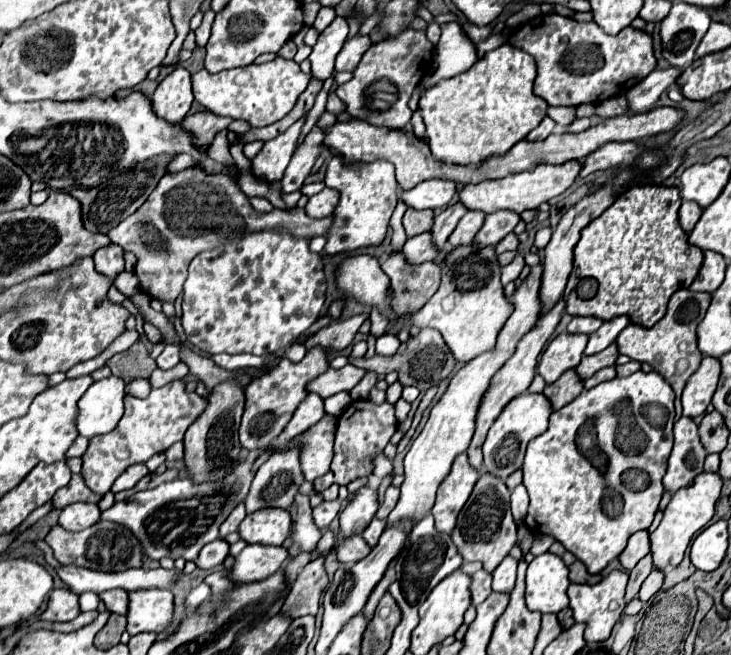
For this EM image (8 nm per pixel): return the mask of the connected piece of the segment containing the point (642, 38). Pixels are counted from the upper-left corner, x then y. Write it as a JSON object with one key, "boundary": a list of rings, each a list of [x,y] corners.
{"boundary":[[[549,13],[521,25],[509,39],[491,35],[489,27],[465,25],[465,31],[477,45],[479,57],[503,43],[511,43],[527,51],[537,61],[535,95],[547,99],[549,105],[597,105],[609,97],[627,93],[635,83],[639,83],[639,79],[645,79],[657,67],[653,37],[631,25],[617,35],[607,35],[595,23],[579,23],[575,19]]]}

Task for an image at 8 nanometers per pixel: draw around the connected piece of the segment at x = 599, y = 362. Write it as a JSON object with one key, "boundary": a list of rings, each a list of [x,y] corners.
{"boundary":[[[611,343],[611,345],[609,345],[605,351],[601,351],[601,353],[595,353],[595,355],[591,355],[591,357],[583,355],[581,363],[579,363],[575,369],[577,369],[579,377],[589,379],[595,371],[599,371],[599,369],[603,369],[603,367],[609,367],[609,365],[615,365],[617,357],[619,357],[617,343]]]}

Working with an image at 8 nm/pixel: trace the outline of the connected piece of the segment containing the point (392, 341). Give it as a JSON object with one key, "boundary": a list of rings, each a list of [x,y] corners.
{"boundary":[[[387,333],[387,335],[381,335],[381,337],[377,339],[377,343],[375,343],[375,353],[377,353],[377,355],[383,355],[383,357],[391,357],[391,355],[397,353],[399,345],[401,345],[399,337]]]}

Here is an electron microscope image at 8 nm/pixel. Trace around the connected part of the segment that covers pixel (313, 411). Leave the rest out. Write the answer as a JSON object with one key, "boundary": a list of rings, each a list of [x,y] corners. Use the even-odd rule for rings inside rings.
{"boundary":[[[309,393],[307,399],[297,407],[293,419],[289,421],[289,425],[285,427],[285,431],[279,435],[279,439],[275,439],[275,443],[271,443],[273,447],[279,447],[279,449],[285,449],[289,447],[289,439],[293,439],[295,435],[299,435],[301,431],[313,427],[321,417],[325,415],[325,409],[323,409],[323,397],[315,395],[315,393]]]}

